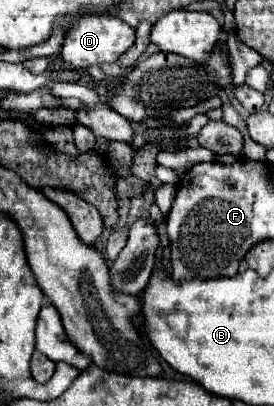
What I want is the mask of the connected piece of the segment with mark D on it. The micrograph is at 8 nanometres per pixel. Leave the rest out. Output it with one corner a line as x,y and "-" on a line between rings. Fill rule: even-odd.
82,16
66,30
60,54
62,60
76,70
100,66
104,62
110,64
116,62
134,44
134,38
136,38
134,28
116,16

